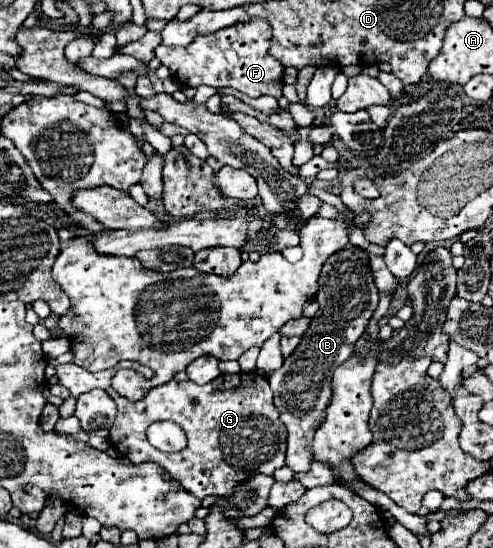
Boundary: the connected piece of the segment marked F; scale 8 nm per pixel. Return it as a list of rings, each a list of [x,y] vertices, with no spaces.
[[[250,19],[244,23],[236,23],[232,27],[220,29],[210,35],[196,37],[188,47],[168,47],[158,45],[154,55],[160,59],[164,67],[170,69],[172,77],[188,87],[230,87],[248,97],[282,95],[282,71],[284,67],[268,53],[272,39],[272,25],[266,19]]]

